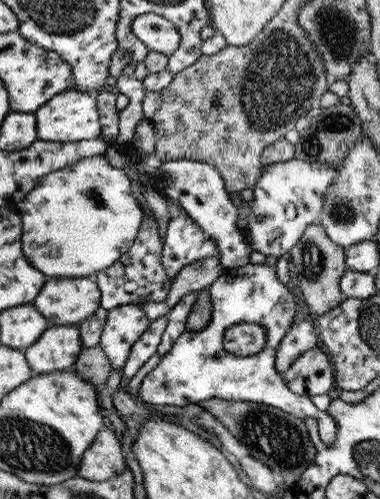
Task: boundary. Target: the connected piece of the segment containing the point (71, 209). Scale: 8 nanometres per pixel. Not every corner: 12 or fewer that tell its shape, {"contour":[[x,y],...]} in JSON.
{"contour":[[103,152],[17,204],[28,259],[94,278],[143,223]]}

